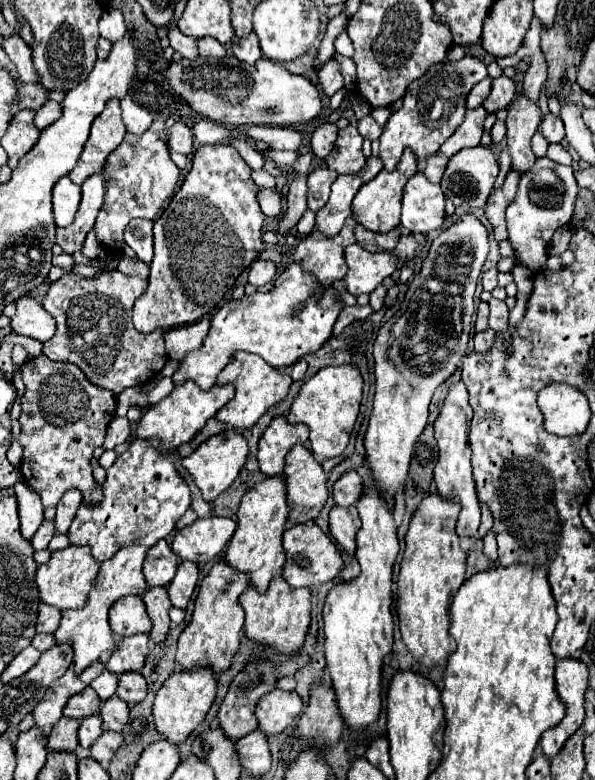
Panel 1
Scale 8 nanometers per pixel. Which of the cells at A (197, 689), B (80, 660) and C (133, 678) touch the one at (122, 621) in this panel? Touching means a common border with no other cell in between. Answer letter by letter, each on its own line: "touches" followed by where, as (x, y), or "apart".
A: apart
B: touches (111, 606)
C: apart

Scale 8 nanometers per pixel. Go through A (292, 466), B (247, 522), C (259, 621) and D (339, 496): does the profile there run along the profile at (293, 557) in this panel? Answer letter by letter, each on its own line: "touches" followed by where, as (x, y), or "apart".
A: touches (300, 523)
B: touches (283, 550)
C: touches (289, 584)
D: apart

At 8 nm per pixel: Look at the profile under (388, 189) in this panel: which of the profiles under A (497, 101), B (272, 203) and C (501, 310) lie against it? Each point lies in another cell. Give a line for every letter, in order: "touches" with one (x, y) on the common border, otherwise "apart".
A: apart
B: apart
C: apart

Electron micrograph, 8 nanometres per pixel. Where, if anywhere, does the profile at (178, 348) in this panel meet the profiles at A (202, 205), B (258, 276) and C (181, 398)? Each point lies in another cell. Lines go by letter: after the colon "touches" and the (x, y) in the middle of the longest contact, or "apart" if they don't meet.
A: touches (186, 324)
B: apart
C: apart

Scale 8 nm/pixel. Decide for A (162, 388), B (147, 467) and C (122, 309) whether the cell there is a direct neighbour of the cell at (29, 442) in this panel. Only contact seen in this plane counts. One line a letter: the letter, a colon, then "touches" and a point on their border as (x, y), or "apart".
A: apart
B: touches (97, 501)
C: touches (82, 371)

